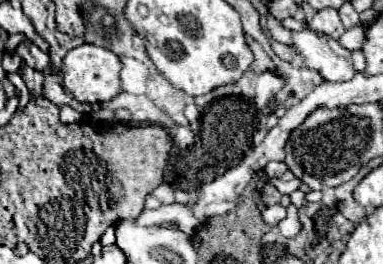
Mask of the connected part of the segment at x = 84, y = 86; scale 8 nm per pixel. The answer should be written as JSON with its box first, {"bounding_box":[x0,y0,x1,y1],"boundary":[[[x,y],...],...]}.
{"bounding_box":[61,43,121,105],"boundary":[[[83,43],[83,45],[71,49],[61,61],[65,91],[69,91],[75,101],[89,103],[89,105],[107,103],[121,93],[119,71],[121,71],[119,57],[113,51],[99,47],[99,45],[91,45],[91,43]]]}

